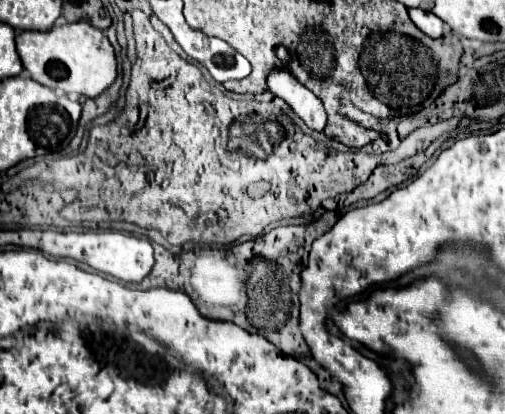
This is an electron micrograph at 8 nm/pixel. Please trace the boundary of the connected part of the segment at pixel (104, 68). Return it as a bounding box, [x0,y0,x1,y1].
[17,22,117,96]

